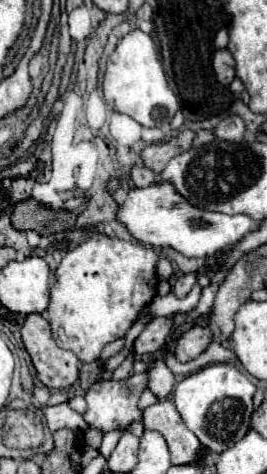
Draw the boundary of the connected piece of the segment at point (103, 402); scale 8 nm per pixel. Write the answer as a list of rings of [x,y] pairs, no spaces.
[[[145,373],[139,375],[131,375],[129,379],[123,381],[115,381],[115,379],[99,379],[97,383],[93,383],[85,395],[87,399],[87,411],[85,411],[85,421],[89,427],[101,429],[103,433],[113,431],[113,429],[121,429],[125,425],[129,425],[131,421],[137,421],[143,417],[143,411],[137,409],[137,401],[141,397],[141,393],[147,387],[147,377]]]

